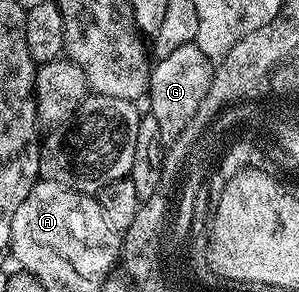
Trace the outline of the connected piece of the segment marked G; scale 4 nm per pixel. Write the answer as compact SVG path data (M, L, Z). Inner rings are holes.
M197 45L184 46L183 48L175 48L175 52L171 52L171 56L163 56L156 59L152 63L149 71L149 93L147 95L148 113L155 116L155 121L159 123L159 132L161 133L162 143L167 144L184 125L185 118L193 112L193 107L197 106L198 98L204 94L205 83L211 84L213 74L209 70L210 61L203 56L203 52L199 52Z

